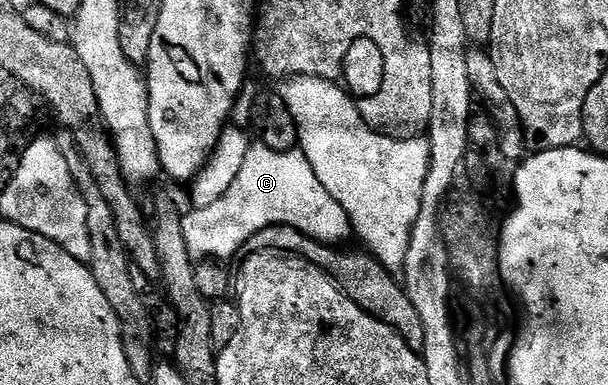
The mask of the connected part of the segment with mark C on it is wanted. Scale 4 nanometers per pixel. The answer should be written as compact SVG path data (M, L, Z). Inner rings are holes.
M257 142L249 146L246 162L230 189L214 205L192 207L189 212L183 216L181 225L186 246L196 261L228 261L231 255L239 256L246 241L267 227L293 227L325 245L343 244L343 239L351 240L354 235L346 209L326 193L303 151L275 151Z

